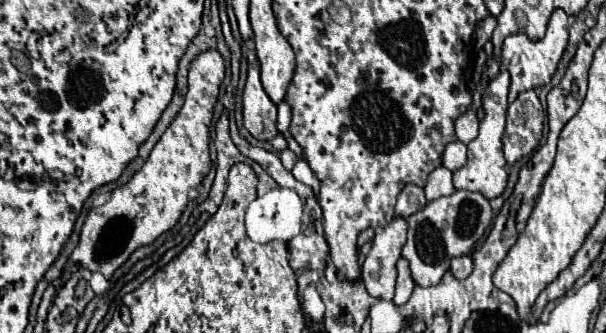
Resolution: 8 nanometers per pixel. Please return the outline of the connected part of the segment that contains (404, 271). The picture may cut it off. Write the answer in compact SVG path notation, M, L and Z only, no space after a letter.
M404 257L398 259L396 263L396 269L398 269L398 279L396 279L396 295L394 295L394 303L396 305L404 305L410 295L412 295L412 289L414 289L414 279L410 275L410 265Z

